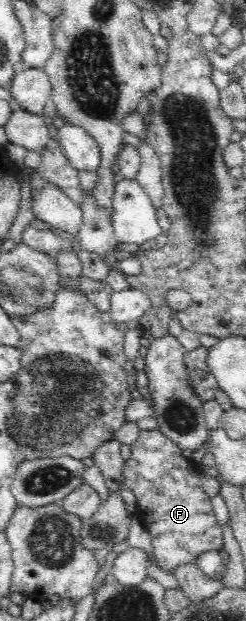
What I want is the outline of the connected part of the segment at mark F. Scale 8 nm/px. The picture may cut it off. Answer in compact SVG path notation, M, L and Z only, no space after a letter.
M140 430L138 439L130 446L131 456L125 461L122 473L124 486L132 490L137 500L139 512L150 519L139 516L143 526L149 531L154 559L159 568L171 575L181 564L196 564L197 558L207 550L220 550L223 544L223 528L217 520L211 498L201 487L203 466L181 455L182 448L158 430Z

